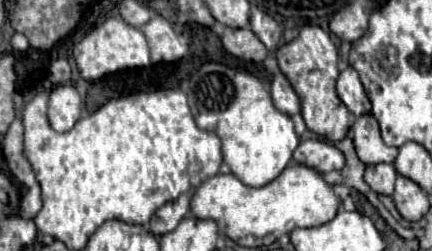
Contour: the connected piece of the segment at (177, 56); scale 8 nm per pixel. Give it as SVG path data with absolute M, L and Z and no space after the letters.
M153 16L141 30L147 36L153 64L177 62L187 54L187 44L179 40L173 26L163 16Z

